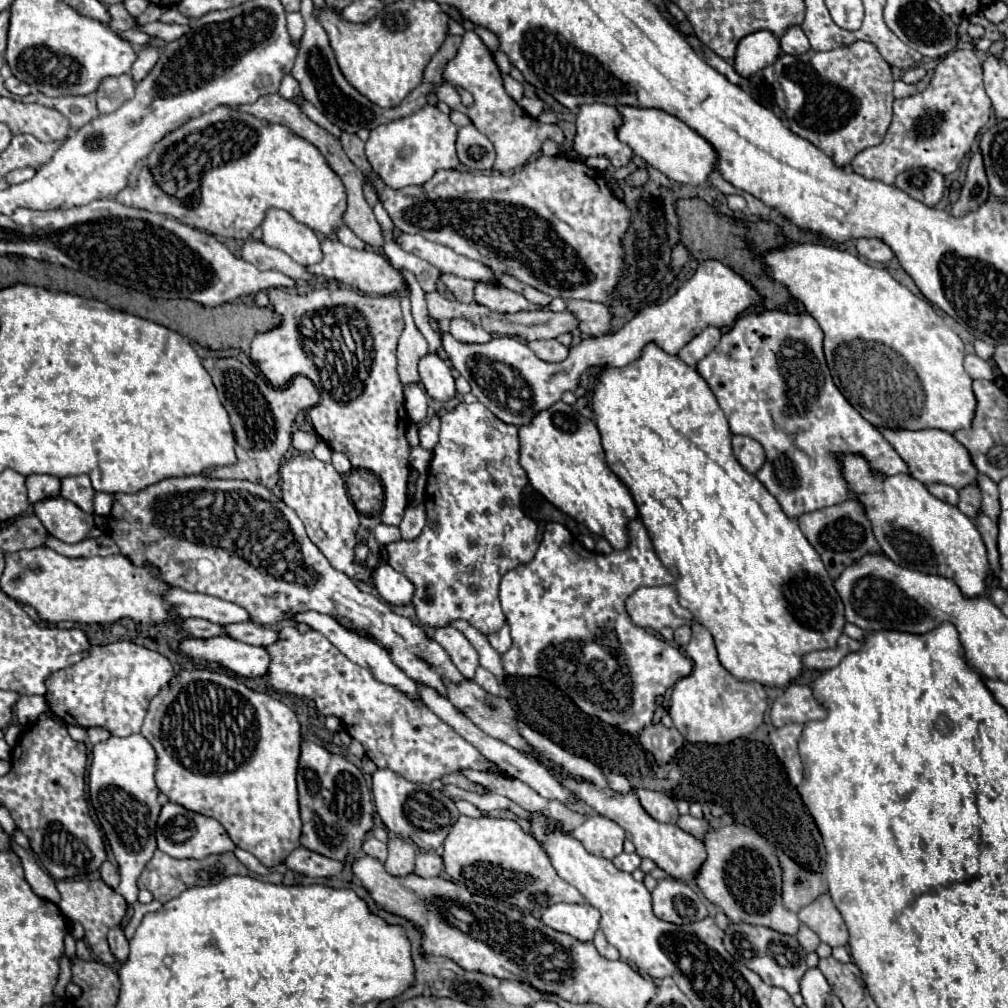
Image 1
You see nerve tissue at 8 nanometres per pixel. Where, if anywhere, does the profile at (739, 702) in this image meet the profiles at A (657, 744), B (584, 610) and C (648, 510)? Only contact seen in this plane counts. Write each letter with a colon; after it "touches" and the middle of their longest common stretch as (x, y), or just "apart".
A: touches (680, 733)
B: touches (692, 667)
C: touches (720, 661)

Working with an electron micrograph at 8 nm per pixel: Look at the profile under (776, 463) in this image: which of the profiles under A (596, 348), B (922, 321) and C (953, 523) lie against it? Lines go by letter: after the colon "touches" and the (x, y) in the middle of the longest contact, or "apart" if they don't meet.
A: touches (732, 323)
B: touches (831, 374)
C: touches (870, 468)

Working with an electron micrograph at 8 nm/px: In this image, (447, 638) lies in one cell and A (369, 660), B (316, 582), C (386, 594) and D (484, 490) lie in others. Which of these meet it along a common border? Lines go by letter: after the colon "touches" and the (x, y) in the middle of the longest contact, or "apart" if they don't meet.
A: apart
B: touches (447, 654)
C: apart
D: touches (441, 627)

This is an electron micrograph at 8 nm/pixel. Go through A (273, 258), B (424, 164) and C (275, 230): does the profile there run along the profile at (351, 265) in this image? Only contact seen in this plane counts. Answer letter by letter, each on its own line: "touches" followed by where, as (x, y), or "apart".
A: touches (309, 270)
B: apart
C: touches (321, 253)

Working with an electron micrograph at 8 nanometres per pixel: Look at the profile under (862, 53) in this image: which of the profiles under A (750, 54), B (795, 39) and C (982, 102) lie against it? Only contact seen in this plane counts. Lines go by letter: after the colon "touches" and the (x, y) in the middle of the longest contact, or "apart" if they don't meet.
A: touches (770, 64)
B: touches (795, 54)
C: touches (879, 142)

